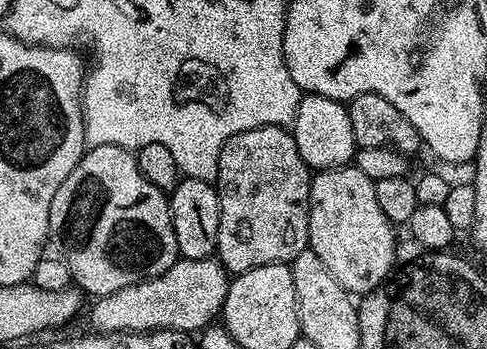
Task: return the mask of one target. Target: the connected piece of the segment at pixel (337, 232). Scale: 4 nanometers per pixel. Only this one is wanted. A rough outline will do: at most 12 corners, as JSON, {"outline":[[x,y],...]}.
{"outline":[[357,165],[310,180],[310,245],[359,297],[394,267],[395,224]]}

